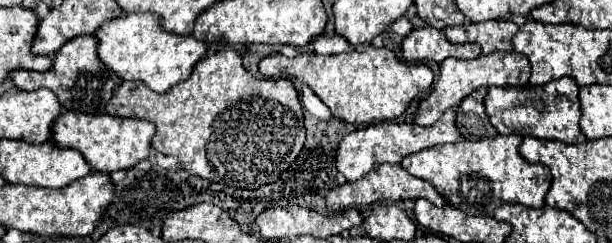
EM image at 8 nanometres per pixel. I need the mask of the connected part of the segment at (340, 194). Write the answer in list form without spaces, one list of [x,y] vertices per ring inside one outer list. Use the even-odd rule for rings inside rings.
[[[379,165],[377,169],[373,169],[371,173],[367,173],[363,179],[359,181],[349,181],[345,185],[339,185],[333,189],[333,195],[327,195],[327,207],[331,211],[345,211],[345,209],[353,209],[353,207],[365,207],[371,203],[383,203],[383,201],[405,201],[405,199],[427,199],[433,205],[441,207],[445,205],[445,199],[441,197],[441,193],[427,181],[411,175],[407,169],[403,169],[401,165]]]

